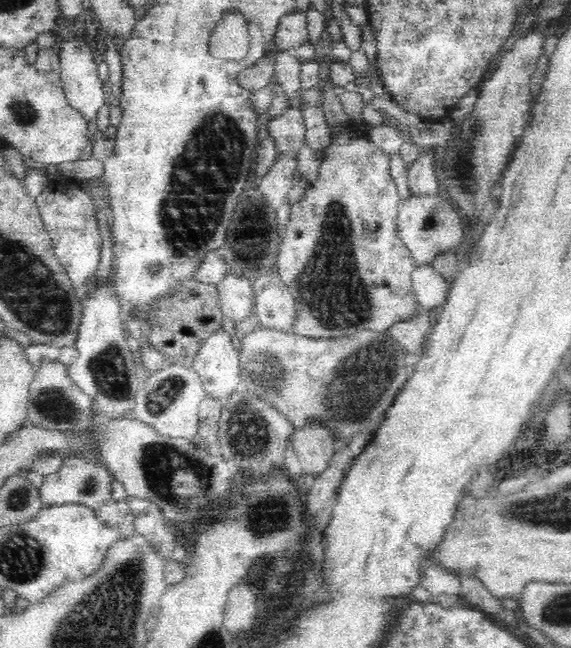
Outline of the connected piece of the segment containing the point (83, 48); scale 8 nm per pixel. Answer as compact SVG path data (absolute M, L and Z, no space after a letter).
M78 38L68 39L60 44L60 76L66 101L86 117L87 122L94 122L96 113L104 106L104 84L96 71L98 64L94 61L92 48Z

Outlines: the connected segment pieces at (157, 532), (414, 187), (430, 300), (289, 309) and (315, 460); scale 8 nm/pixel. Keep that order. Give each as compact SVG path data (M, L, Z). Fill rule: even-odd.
M155 507L153 509L154 511L149 513L136 515L131 527L141 535L148 537L148 540L152 541L152 543L156 543L160 553L171 560L177 543L176 538L173 538L172 533L167 531L166 526L162 524L160 512Z
M428 146L426 150L422 150L421 152L426 152L419 156L416 159L416 162L412 163L412 166L409 166L407 170L407 183L410 189L411 196L436 196L436 194L440 193L439 182L437 181L435 175L435 146Z
M431 263L416 266L412 271L411 281L418 305L431 313L436 311L436 307L444 306L447 298L446 279Z
M266 284L255 298L258 325L282 333L295 333L296 306L285 284Z
M310 421L295 428L291 443L303 474L314 476L328 467L334 452L339 447L334 438L334 431L318 421Z

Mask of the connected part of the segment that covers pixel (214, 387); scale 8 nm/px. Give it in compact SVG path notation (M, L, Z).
M224 328L208 334L200 352L192 359L191 370L202 378L204 390L212 396L232 394L238 384L238 350Z

